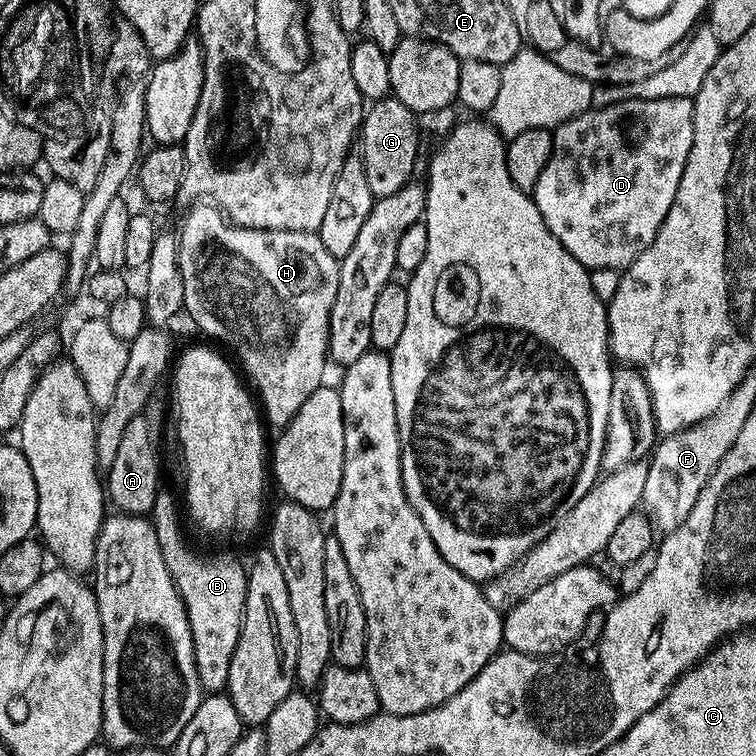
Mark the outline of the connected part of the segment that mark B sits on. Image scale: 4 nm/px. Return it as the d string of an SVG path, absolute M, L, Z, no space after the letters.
M161 490L150 513L154 534L158 534L158 548L174 578L174 586L186 606L186 618L190 618L190 634L194 638L194 662L198 670L201 689L216 694L228 687L230 658L238 646L238 638L244 621L248 573L245 565L232 556L199 556L188 545L180 529L180 516L176 513L176 500Z

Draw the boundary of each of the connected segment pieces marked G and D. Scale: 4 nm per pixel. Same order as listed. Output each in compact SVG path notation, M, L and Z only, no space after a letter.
M394 98L377 100L365 111L358 133L358 148L364 158L368 185L376 200L398 194L398 190L413 179L416 155L420 152L420 132L416 129L416 120L417 113Z
M689 98L628 100L605 108L591 107L554 129L550 162L546 162L546 170L542 170L538 186L530 195L550 234L554 234L585 268L623 270L652 245L666 214L670 214L693 142L694 106Z

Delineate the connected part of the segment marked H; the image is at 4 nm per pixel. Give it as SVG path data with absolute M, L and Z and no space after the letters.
M211 202L193 204L196 205L181 218L176 236L176 266L182 270L184 283L183 311L200 323L206 335L229 344L240 355L248 371L247 379L256 383L255 391L267 423L272 423L276 430L283 429L302 410L302 402L325 383L324 367L330 364L330 310L340 285L339 257L326 250L315 232L244 228L233 224Z

